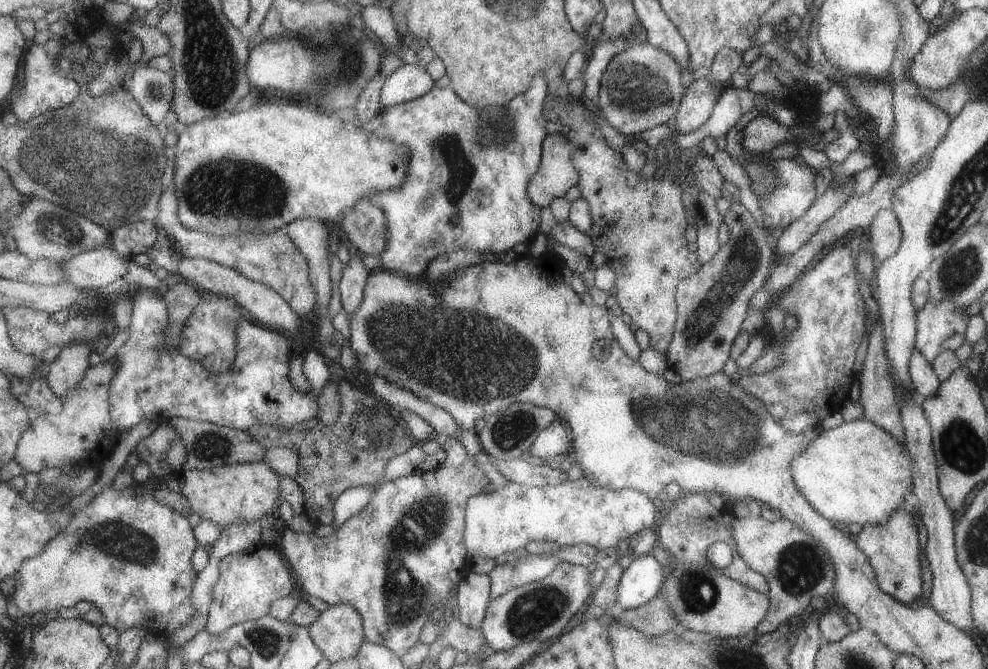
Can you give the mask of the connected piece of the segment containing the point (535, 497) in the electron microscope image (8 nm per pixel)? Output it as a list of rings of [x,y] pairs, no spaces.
[[[586,477],[576,481],[566,481],[559,485],[542,485],[539,487],[524,487],[520,483],[510,483],[500,487],[492,494],[477,494],[470,499],[467,506],[467,529],[465,543],[472,558],[498,558],[500,554],[510,552],[520,547],[525,548],[532,540],[556,542],[558,546],[590,544],[598,551],[617,547],[625,538],[641,530],[655,526],[659,521],[659,513],[652,499],[636,489],[614,490],[591,483]]]

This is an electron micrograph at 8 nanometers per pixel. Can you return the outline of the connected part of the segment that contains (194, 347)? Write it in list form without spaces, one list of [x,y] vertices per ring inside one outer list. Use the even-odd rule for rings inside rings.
[[[203,291],[202,294],[203,301],[189,318],[179,349],[186,356],[205,364],[212,372],[223,373],[229,371],[237,359],[237,326],[247,313],[232,297],[220,296],[208,291]]]

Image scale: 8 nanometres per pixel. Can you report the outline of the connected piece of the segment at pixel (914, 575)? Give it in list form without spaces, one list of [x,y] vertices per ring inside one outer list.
[[[900,508],[881,525],[865,524],[855,538],[858,548],[874,567],[879,589],[903,605],[917,605],[922,596],[922,560],[918,524],[913,516]]]

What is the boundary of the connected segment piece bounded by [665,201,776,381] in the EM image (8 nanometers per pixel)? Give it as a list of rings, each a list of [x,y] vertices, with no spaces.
[[[738,201],[732,203],[722,221],[730,231],[727,244],[720,247],[708,262],[701,265],[698,272],[681,280],[675,290],[677,319],[673,328],[673,339],[665,358],[668,368],[678,372],[682,381],[704,378],[722,371],[722,367],[730,358],[732,343],[742,331],[740,326],[749,310],[750,299],[765,285],[775,265],[776,256],[768,245],[768,234],[758,228],[749,208]]]

